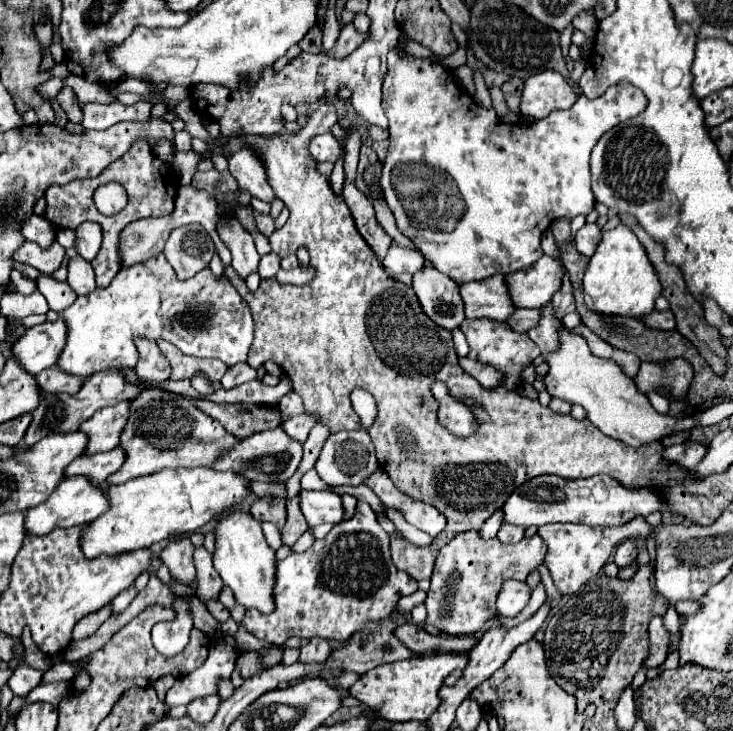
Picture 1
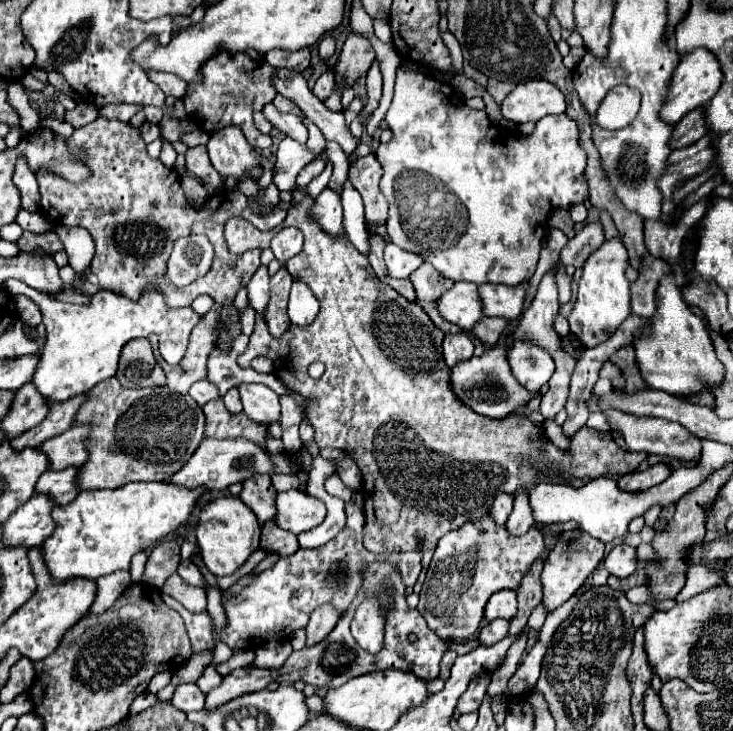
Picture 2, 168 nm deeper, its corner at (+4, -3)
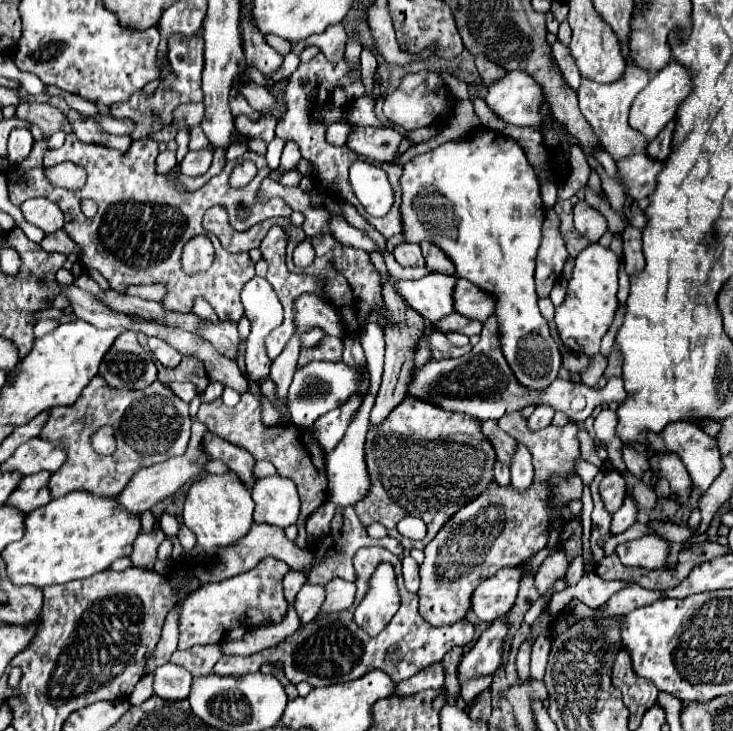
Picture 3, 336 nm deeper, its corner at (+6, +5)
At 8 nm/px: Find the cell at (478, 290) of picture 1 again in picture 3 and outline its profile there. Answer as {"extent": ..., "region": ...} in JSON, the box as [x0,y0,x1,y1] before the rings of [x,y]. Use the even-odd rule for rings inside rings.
{"extent":[398,274,456,322],"region":[[[426,274],[420,280],[398,280],[398,292],[424,320],[436,322],[454,312],[456,282],[456,276]]]}

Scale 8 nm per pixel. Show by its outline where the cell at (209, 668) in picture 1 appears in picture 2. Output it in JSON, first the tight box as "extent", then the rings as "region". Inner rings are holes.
{"extent":[130,692,158,714],"region":[[[144,692],[144,694],[136,696],[136,700],[132,702],[130,714],[138,714],[138,712],[142,712],[142,710],[150,708],[150,706],[152,706],[152,704],[156,704],[156,702],[158,702],[158,700],[156,700],[156,696],[154,696],[154,694],[150,694],[150,692]]]}

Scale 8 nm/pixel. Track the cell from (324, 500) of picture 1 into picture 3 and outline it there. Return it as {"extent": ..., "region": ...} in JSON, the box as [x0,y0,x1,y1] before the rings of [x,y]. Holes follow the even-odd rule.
{"extent":[252,476,300,528],"region":[[[282,476],[260,478],[252,488],[256,502],[254,522],[268,522],[280,528],[296,524],[300,516],[300,496],[292,480]]]}

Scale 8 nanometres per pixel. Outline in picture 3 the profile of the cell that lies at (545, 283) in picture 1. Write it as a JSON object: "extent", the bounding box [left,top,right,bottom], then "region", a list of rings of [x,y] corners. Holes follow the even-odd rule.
{"extent":[454,280,496,322],"region":[[[458,280],[458,288],[454,290],[454,308],[462,316],[470,316],[474,320],[486,322],[490,316],[494,316],[496,310],[496,298],[490,296],[490,292],[478,288],[470,280]]]}

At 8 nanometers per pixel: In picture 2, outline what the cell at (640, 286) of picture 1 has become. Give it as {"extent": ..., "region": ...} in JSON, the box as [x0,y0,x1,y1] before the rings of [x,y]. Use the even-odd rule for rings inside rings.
{"extent":[568,240,630,348],"region":[[[606,240],[596,252],[588,256],[584,262],[584,274],[580,278],[578,298],[574,310],[568,316],[570,334],[574,334],[586,348],[594,348],[596,344],[608,340],[612,332],[630,316],[630,286],[626,278],[628,252],[622,240]]]}

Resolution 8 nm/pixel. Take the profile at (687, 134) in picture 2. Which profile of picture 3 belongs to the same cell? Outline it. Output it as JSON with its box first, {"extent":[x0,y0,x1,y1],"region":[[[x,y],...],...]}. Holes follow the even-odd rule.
{"extent":[648,120,676,160],"region":[[[672,120],[670,124],[666,124],[666,128],[650,142],[648,148],[648,156],[658,156],[658,160],[666,160],[668,154],[672,152],[672,138],[674,138],[674,128],[676,128],[676,120]]]}

